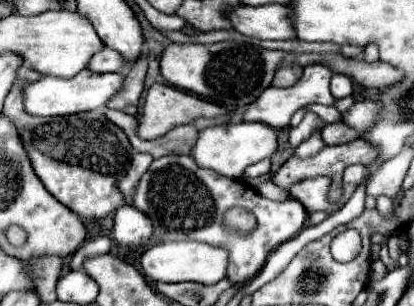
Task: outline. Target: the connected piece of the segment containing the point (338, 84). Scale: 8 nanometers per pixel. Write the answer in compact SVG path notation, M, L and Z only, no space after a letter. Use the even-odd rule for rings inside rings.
M342 73L340 75L334 75L330 89L332 89L332 95L336 99L348 97L348 95L352 95L352 79L348 75L342 75Z

